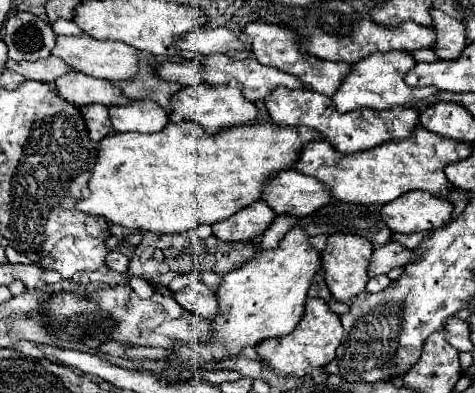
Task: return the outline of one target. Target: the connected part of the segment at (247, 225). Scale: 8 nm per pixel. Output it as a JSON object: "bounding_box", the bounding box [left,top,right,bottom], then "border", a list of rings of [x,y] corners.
{"bounding_box":[213,200,277,242],"border":[[[263,200],[253,202],[253,206],[239,210],[233,218],[213,224],[213,234],[223,242],[257,240],[271,226],[275,216],[277,214],[269,210],[269,206]]]}

